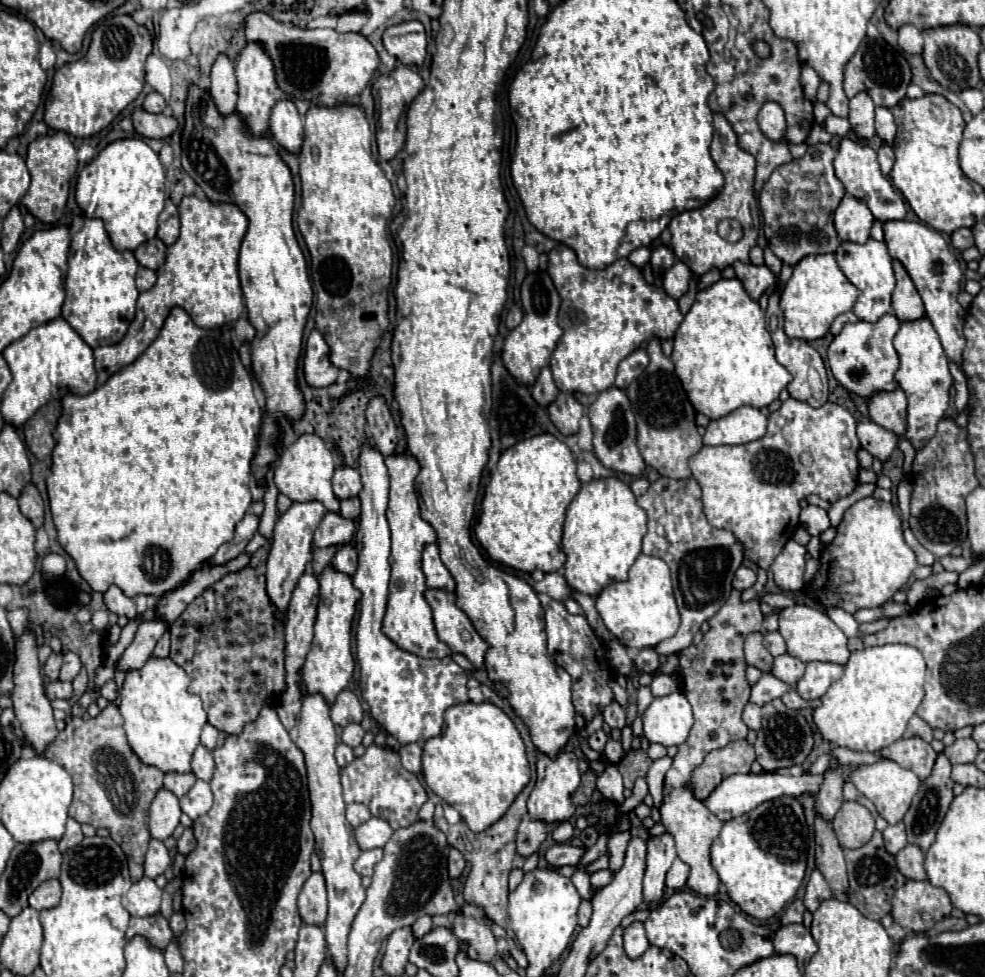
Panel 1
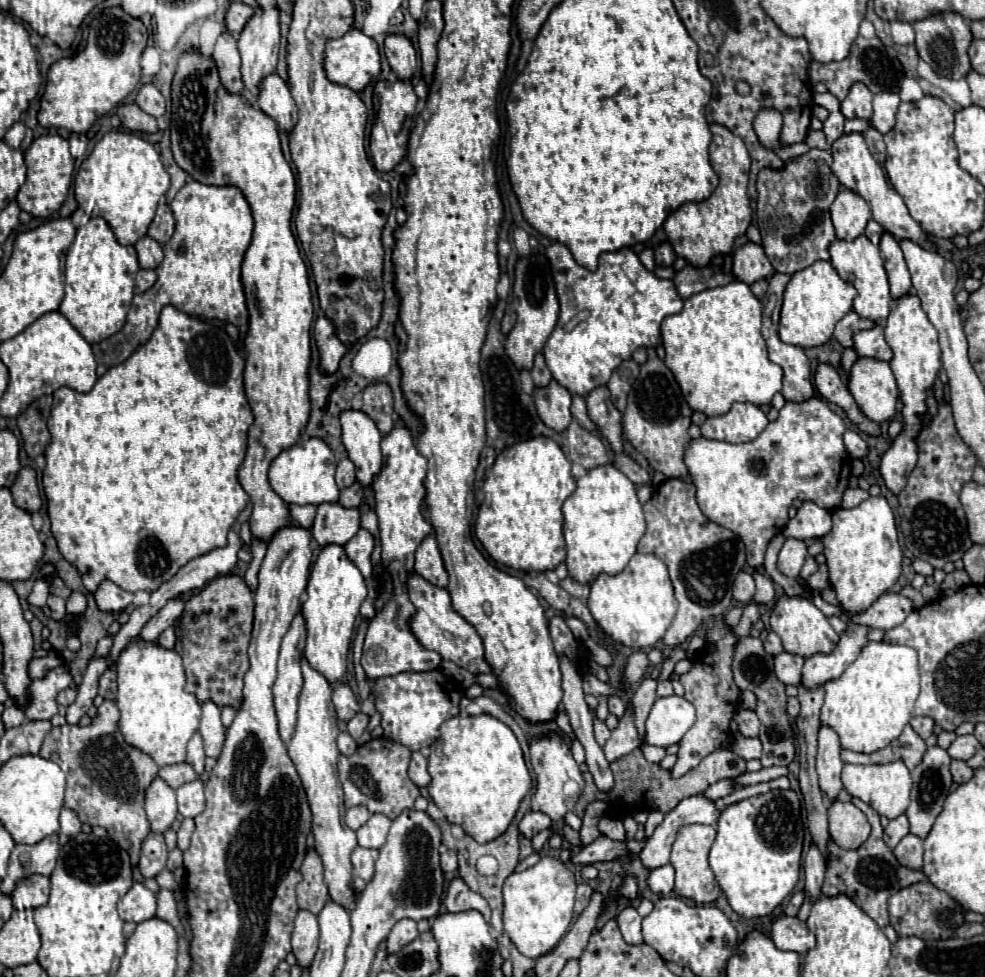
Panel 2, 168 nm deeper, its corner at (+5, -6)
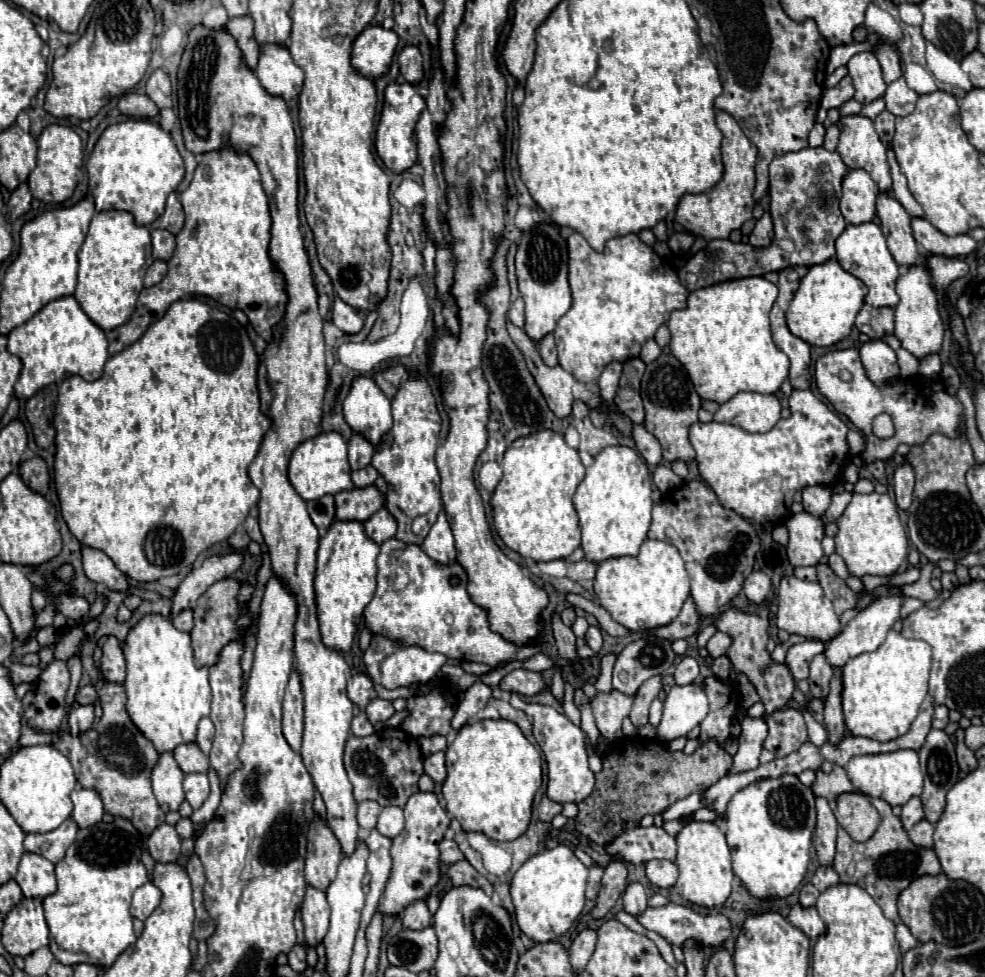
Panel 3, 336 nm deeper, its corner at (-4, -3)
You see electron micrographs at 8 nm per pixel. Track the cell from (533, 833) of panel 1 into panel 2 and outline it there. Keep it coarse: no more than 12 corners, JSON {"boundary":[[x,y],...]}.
{"boundary":[[527,812],[519,832],[527,838],[551,826],[543,812]]}

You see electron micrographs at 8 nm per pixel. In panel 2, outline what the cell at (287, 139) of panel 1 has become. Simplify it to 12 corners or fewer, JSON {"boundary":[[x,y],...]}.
{"boundary":[[277,74],[259,84],[257,106],[291,130],[297,108],[289,86]]}

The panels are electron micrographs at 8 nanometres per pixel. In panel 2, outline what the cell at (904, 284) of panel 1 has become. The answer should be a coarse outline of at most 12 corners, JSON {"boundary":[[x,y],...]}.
{"boundary":[[885,232],[879,250],[891,296],[911,292],[911,276],[899,240]]}

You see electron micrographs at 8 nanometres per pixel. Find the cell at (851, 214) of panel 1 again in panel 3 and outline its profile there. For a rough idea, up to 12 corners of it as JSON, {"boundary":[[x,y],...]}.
{"boundary":[[862,169],[842,181],[840,211],[850,225],[876,215],[878,187]]}

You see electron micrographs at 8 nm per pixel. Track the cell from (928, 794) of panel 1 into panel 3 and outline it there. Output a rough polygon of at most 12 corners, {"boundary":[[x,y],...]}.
{"boundary":[[932,729],[918,751],[924,819],[936,823],[958,781],[954,743]]}

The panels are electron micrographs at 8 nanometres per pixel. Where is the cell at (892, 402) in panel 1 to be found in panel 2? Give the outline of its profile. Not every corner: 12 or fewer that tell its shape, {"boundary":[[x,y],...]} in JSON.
{"boundary":[[857,358],[849,392],[869,420],[895,414],[889,362]]}

